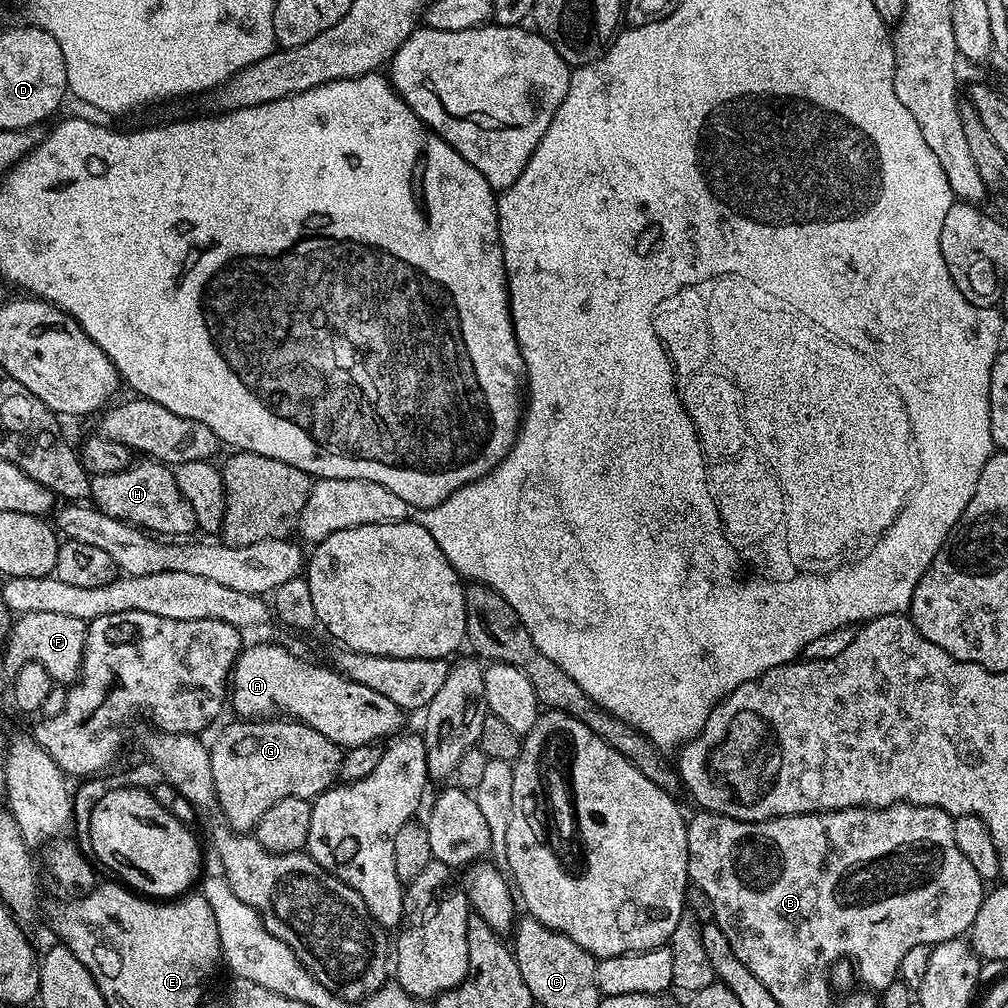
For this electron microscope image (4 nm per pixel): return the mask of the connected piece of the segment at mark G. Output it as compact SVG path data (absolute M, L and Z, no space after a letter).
M244 718L240 724L228 724L210 744L210 770L214 774L214 790L218 812L225 816L227 827L233 832L251 833L256 823L274 806L287 796L297 796L311 801L327 788L333 787L340 776L342 749L340 745L330 742L326 734L318 734L310 726L299 720L287 718L258 718L252 721Z

